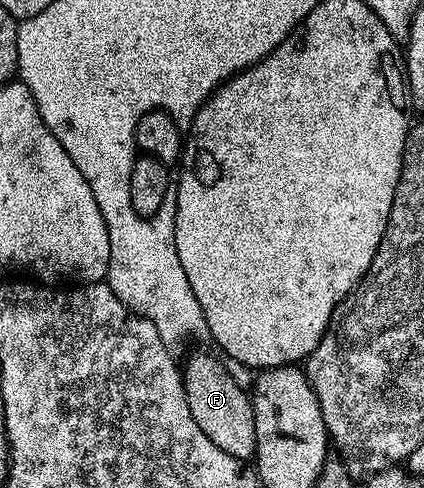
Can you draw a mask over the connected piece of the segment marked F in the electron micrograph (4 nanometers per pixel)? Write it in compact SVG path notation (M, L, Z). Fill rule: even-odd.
M191 354L181 366L185 400L189 404L189 412L193 412L193 420L197 420L197 428L221 448L221 452L229 452L229 456L251 460L255 457L255 421L248 391L237 380L233 380L228 363L222 357L214 358L211 354Z

